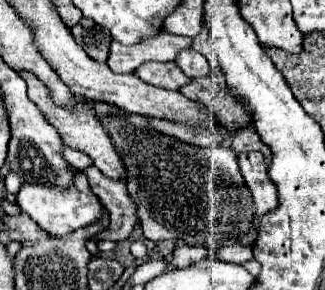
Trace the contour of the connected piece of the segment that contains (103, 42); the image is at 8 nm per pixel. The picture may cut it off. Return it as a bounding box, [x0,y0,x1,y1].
[71,18,111,62]

